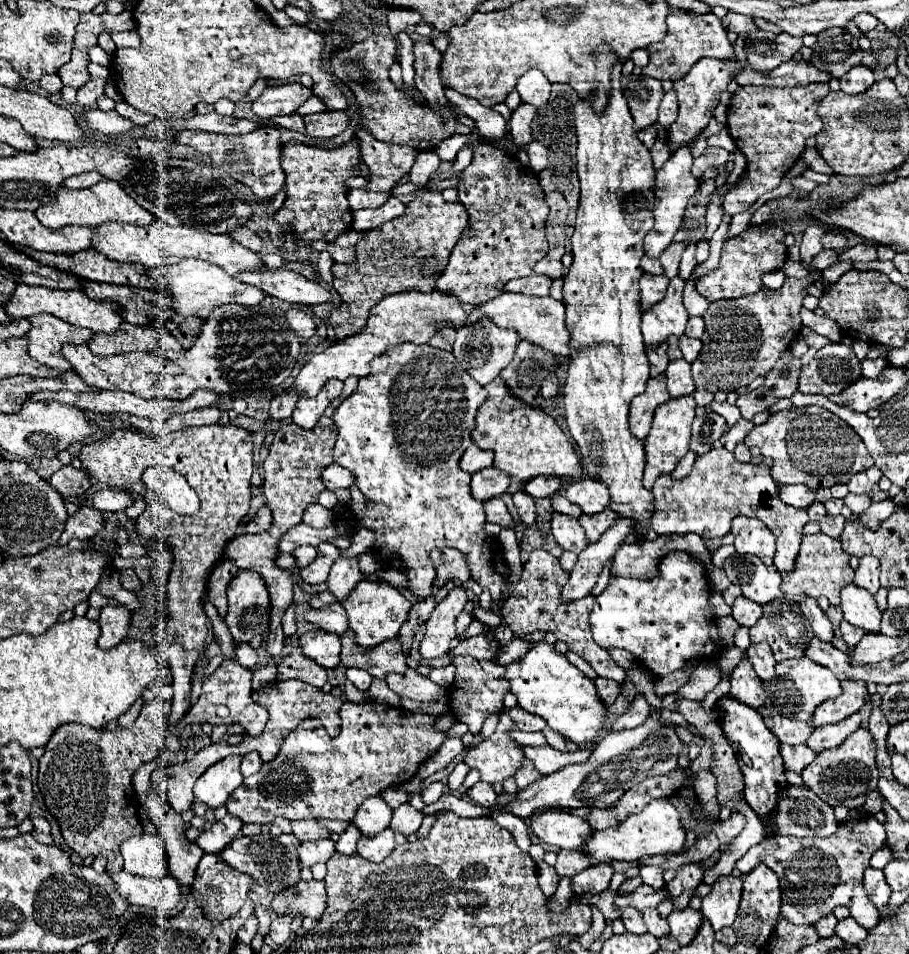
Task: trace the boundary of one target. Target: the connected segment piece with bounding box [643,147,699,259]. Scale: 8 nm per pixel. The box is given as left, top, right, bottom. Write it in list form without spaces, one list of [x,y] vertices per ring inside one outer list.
[[[681,147],[673,157],[669,157],[669,161],[657,171],[657,181],[655,181],[655,207],[653,207],[653,229],[647,233],[643,249],[647,257],[657,259],[673,241],[673,235],[679,231],[681,221],[683,221],[683,211],[687,207],[687,201],[691,195],[695,195],[699,181],[691,175],[691,147]]]

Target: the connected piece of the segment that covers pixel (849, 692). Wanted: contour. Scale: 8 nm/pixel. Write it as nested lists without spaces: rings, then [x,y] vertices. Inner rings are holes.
[[[843,681],[843,695],[821,703],[813,715],[813,725],[821,727],[829,723],[839,723],[849,715],[857,713],[867,701],[869,693],[863,681]]]

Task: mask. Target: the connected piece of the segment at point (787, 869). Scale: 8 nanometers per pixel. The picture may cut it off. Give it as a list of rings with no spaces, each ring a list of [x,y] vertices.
[[[873,815],[863,817],[865,819],[861,819],[857,827],[849,829],[839,825],[837,833],[825,839],[769,837],[767,841],[751,847],[747,855],[737,861],[735,869],[749,873],[759,863],[773,869],[781,881],[781,917],[787,917],[797,925],[815,925],[837,905],[845,905],[859,925],[873,929],[879,921],[879,913],[863,889],[863,871],[869,867],[871,855],[885,843],[885,827]]]

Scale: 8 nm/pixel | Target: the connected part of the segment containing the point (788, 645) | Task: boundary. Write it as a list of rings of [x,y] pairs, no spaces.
[[[781,599],[781,601],[771,601],[771,603],[763,605],[763,617],[757,621],[757,625],[753,625],[749,629],[749,637],[751,637],[751,643],[765,641],[771,647],[775,659],[783,661],[783,659],[805,657],[805,649],[807,649],[809,641],[815,637],[815,633],[813,633],[813,627],[809,625],[809,621],[805,621],[805,617],[799,609],[799,603]]]

